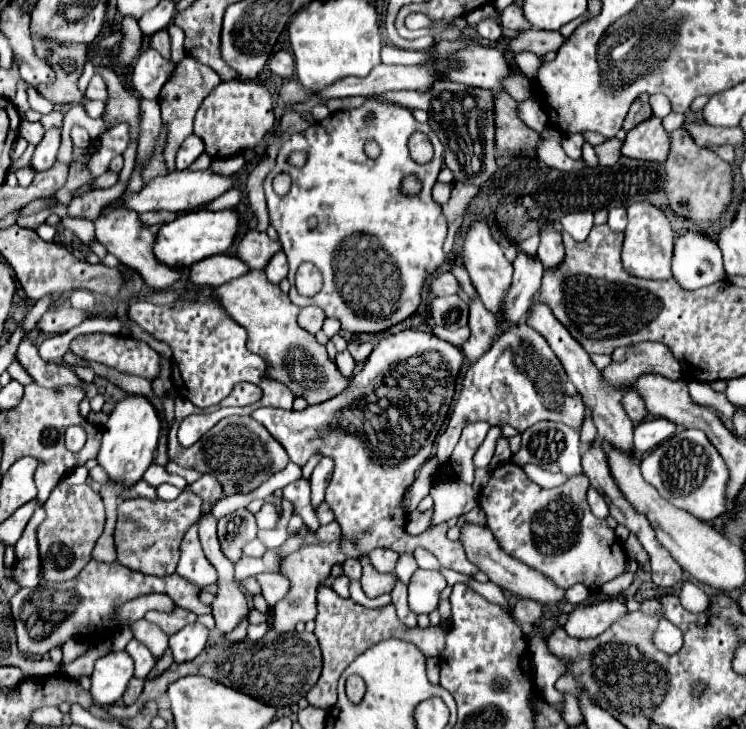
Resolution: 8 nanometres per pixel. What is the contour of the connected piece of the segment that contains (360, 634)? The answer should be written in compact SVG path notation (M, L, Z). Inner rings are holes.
M322 586L320 592L318 592L318 616L316 616L314 634L320 642L320 648L322 648L324 668L322 668L322 676L320 676L316 688L312 688L312 692L306 696L306 700L316 708L328 710L336 704L336 684L338 684L340 674L364 650L368 650L370 646L374 646L382 640L400 638L400 640L414 642L424 652L424 656L438 658L442 654L444 646L446 646L448 626L442 624L442 626L428 626L428 628L418 628L418 626L416 628L406 628L404 624L400 624L400 620L396 620L392 604L382 606L380 610L368 610L368 608L356 604L352 598L348 598L348 600L340 598L330 586Z

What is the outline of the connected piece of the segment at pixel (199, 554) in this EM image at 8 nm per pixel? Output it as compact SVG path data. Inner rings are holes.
M192 526L180 546L180 564L176 568L176 572L180 572L180 576L192 580L194 584L200 584L200 588L210 586L218 580L218 572L216 568L208 562L208 558L204 556L202 548L200 548L200 540L198 540L198 530L196 526Z

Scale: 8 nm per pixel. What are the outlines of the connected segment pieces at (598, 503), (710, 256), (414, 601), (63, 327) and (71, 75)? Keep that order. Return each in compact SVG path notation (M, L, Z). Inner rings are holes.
M592 486L588 488L588 504L590 504L596 518L606 518L610 514L604 496L600 496L600 492L596 492Z
M694 232L680 236L674 244L672 278L684 290L698 290L716 282L728 282L718 244Z
M416 570L408 584L408 606L420 614L430 614L438 608L440 592L446 588L446 578L440 570Z
M72 306L70 308L50 308L38 320L36 328L46 334L62 334L62 332L68 332L70 328L82 324L82 320L86 320L86 314Z
M56 44L50 48L50 58L46 60L56 72L54 82L38 84L36 90L46 100L54 104L80 104L84 94L78 90L78 78L82 76L84 64L90 56L90 44Z

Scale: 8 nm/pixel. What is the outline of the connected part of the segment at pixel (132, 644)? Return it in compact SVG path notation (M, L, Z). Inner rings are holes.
M130 640L128 646L126 646L126 652L132 656L132 660L134 660L134 664L136 664L134 676L136 676L136 678L146 678L148 672L150 672L150 670L154 668L154 664L156 664L152 652L150 652L144 644L140 644L138 640Z

